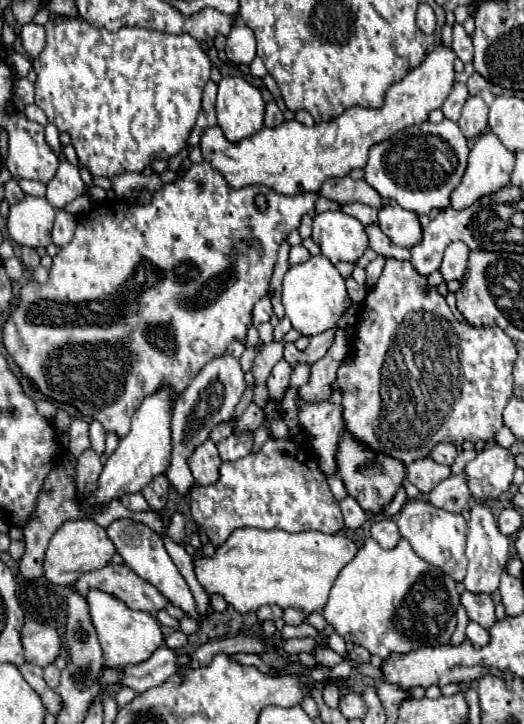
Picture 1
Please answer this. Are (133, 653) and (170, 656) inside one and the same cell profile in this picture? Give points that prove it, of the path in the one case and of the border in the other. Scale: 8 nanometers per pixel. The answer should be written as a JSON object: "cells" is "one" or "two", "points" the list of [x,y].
{"cells":"two","points":[[105,666],[108,666],[108,669],[122,670],[130,665],[139,665],[140,663],[147,661],[161,646],[164,645]]}

